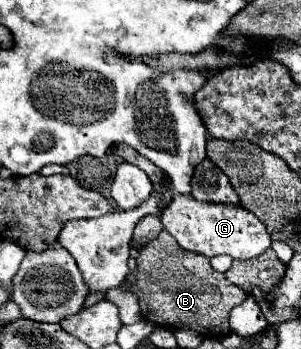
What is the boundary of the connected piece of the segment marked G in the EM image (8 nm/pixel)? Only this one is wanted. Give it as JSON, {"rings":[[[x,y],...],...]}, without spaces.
{"rings":[[[174,194],[170,206],[166,206],[160,220],[164,224],[164,230],[168,230],[184,250],[190,250],[208,258],[218,254],[228,254],[236,260],[248,260],[248,258],[260,256],[272,244],[272,238],[266,226],[258,222],[250,210],[234,204],[226,204],[226,206],[202,204],[192,196]]]}

